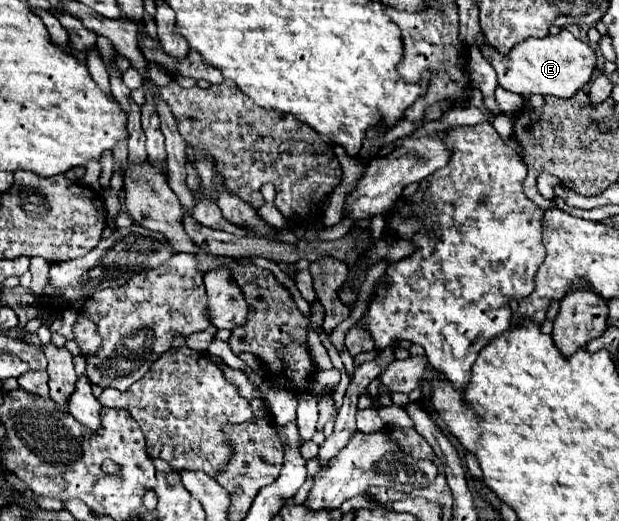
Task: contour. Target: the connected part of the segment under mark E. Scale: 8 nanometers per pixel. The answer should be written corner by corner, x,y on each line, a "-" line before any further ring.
562,29
558,35
548,35
542,39
530,37
514,45
508,53
498,53
490,43
480,47
482,55
498,73
498,83
518,95
554,95
554,97
572,97
578,89
590,81
592,71
596,69
596,55
590,45
576,39
568,29

